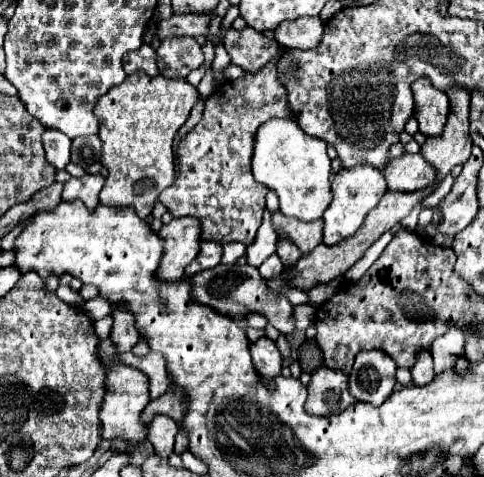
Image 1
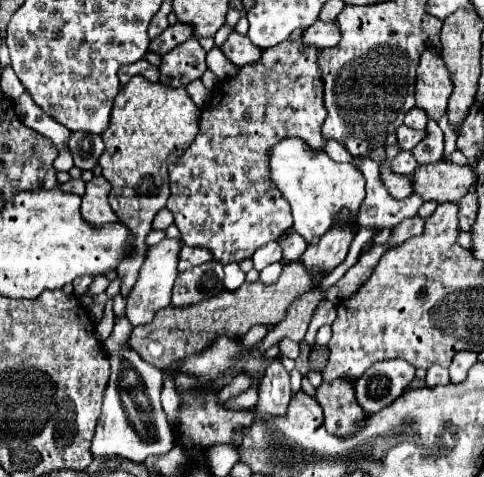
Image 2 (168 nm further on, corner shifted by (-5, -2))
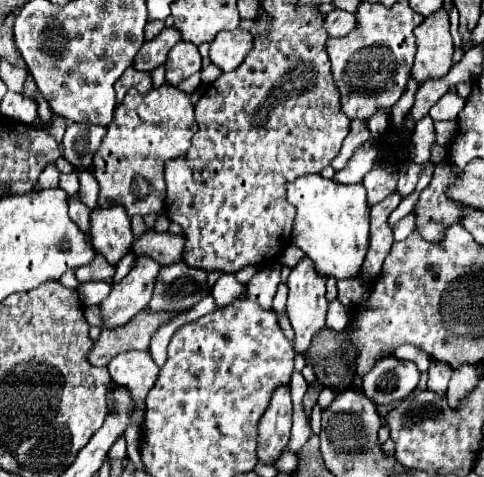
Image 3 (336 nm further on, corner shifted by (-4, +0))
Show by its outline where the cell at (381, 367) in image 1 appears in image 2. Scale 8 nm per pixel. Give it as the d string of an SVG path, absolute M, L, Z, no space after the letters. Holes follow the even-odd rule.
M386 359L368 367L360 379L354 381L354 391L360 407L366 413L376 413L390 405L414 379L414 367L404 359Z

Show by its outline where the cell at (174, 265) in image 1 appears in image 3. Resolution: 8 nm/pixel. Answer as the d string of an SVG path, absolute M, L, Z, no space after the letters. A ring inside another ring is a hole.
M137 257L133 271L113 285L109 297L99 305L105 327L121 327L149 305L159 269L161 265L151 257Z

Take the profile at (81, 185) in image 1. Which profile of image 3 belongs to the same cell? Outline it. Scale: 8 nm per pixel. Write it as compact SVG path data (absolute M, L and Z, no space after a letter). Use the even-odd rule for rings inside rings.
M121 205L109 209L97 207L91 213L91 235L93 249L115 267L131 251L131 217L127 217Z

